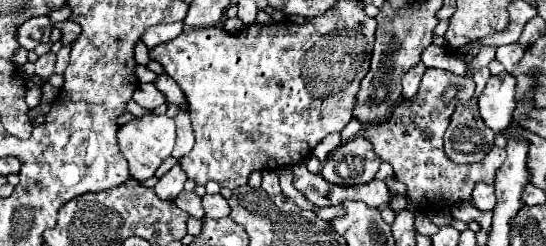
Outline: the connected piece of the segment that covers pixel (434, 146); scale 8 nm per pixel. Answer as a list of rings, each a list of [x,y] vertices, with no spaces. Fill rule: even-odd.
[[[426,69],[418,93],[410,101],[398,103],[388,121],[370,127],[364,133],[364,137],[374,145],[376,155],[394,167],[394,177],[408,187],[406,197],[422,213],[432,211],[434,205],[436,211],[442,211],[460,201],[470,201],[470,193],[476,183],[480,181],[486,185],[494,183],[496,169],[498,165],[502,165],[502,159],[506,157],[504,149],[492,147],[490,153],[486,153],[486,157],[480,163],[458,165],[452,163],[442,151],[442,137],[444,131],[448,129],[455,106],[458,101],[467,103],[474,95],[475,88],[474,81],[467,77],[458,77],[442,69]],[[450,85],[458,85],[459,89],[455,99],[447,102],[442,99],[442,87],[450,87]]]

